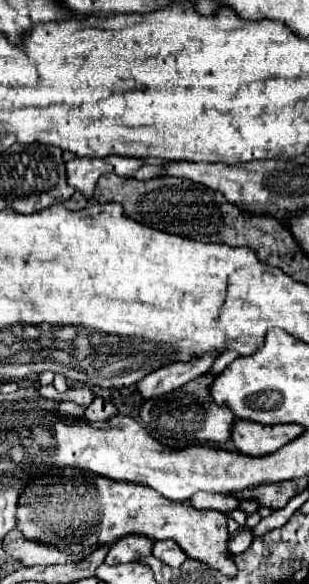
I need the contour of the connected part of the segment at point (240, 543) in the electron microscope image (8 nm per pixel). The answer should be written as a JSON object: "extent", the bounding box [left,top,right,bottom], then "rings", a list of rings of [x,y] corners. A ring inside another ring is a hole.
{"extent":[228,532,252,554],"rings":[[[240,532],[240,534],[236,534],[234,538],[230,538],[230,542],[228,542],[228,550],[232,552],[232,554],[242,554],[250,544],[252,544],[252,534],[250,532]]]}

